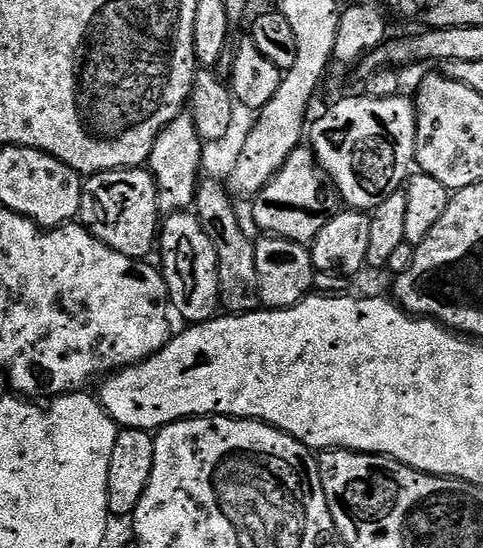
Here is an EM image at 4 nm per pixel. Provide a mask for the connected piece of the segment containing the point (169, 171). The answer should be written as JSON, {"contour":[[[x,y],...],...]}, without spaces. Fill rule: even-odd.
{"contour":[[[189,111],[179,113],[176,119],[172,119],[172,123],[168,123],[160,131],[160,135],[156,135],[156,143],[152,143],[148,168],[156,183],[159,214],[169,215],[193,210],[200,174],[203,172],[203,144],[202,137],[197,133],[196,123],[193,122],[193,115]]]}

